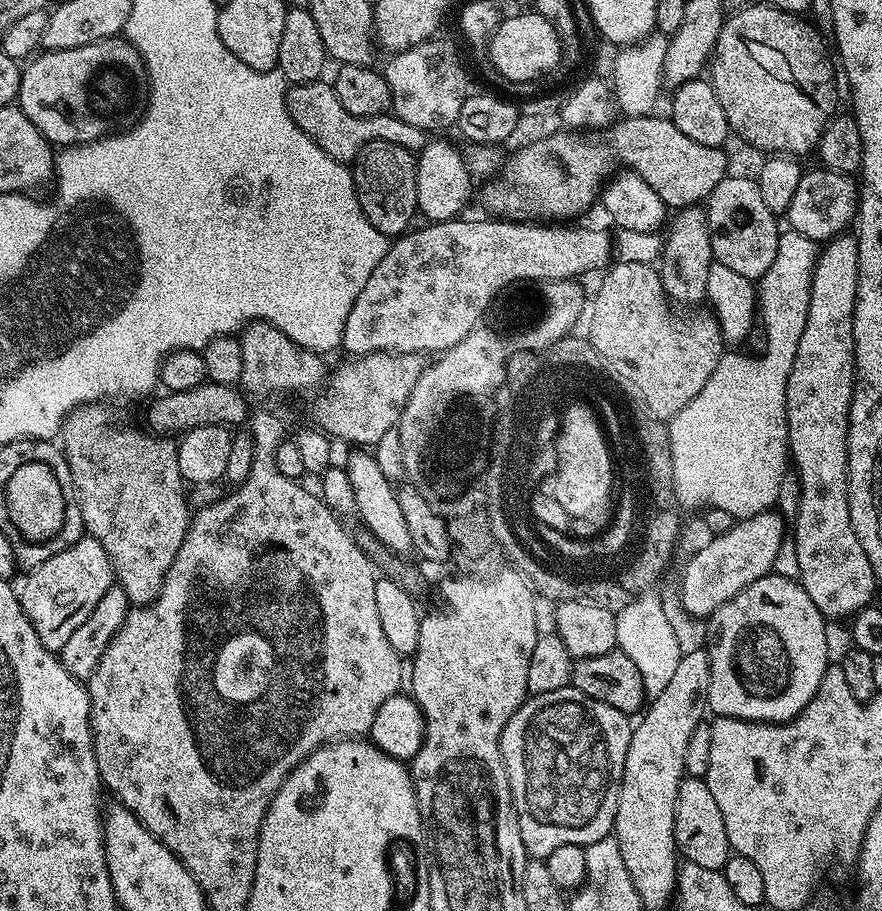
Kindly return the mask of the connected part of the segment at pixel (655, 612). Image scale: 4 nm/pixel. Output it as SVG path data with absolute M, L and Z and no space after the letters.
M642 594L633 600L635 600L633 604L619 610L616 617L616 647L626 654L626 658L634 661L634 666L638 666L638 674L642 674L644 695L653 698L662 694L662 690L666 690L666 685L671 681L671 676L681 662L684 648L680 646L680 640L661 602L654 594Z

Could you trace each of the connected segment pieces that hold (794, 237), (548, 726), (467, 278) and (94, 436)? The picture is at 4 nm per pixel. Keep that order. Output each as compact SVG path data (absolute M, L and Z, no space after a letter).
M791 230L781 231L778 238L778 254L774 258L774 263L770 266L770 270L766 270L766 274L761 276L758 281L758 316L762 324L764 320L764 332L768 335L768 349L765 350L764 356L732 356L732 354L725 354L718 362L714 374L710 374L710 382L706 382L706 386L702 386L702 390L698 390L698 394L694 394L694 398L690 403L682 406L682 410L678 410L678 414L673 420L667 421L670 454L673 458L673 486L676 489L677 501L685 509L687 507L700 508L699 510L717 508L718 510L726 510L726 514L730 514L733 518L743 518L753 516L759 512L769 511L775 505L772 503L779 498L780 487L784 484L784 471L787 468L789 471L790 468L788 419L786 418L786 382L790 378L790 370L794 366L794 354L798 354L798 338L802 338L802 330L806 330L806 314L810 306L810 282L812 281L812 271L816 265L817 255L817 241Z
M571 686L562 690L554 690L550 694L529 695L522 707L517 708L516 713L510 717L502 730L500 749L502 750L502 758L510 782L512 800L516 804L516 817L520 823L524 850L529 857L547 858L554 850L558 850L558 846L570 846L571 844L587 846L598 842L613 831L616 822L616 811L618 810L618 790L622 786L622 774L626 766L626 750L630 746L633 727L634 724L629 713L614 710L614 706L606 706L606 702L598 702L594 698L582 694L582 690Z
M503 218L464 219L428 222L423 225L425 228L413 227L389 243L386 254L374 266L374 274L370 274L366 286L362 286L362 294L358 294L354 306L350 306L350 318L346 318L342 341L343 351L348 351L349 357L371 352L443 354L480 323L480 309L486 308L484 304L501 284L538 279L539 276L557 279L574 274L584 278L587 272L599 273L607 269L614 260L613 237L600 228L564 228L568 226Z
M104 402L82 404L64 420L58 437L76 491L78 510L82 514L84 531L93 536L106 550L112 562L115 583L126 590L129 601L147 606L156 599L166 574L188 533L190 507L186 481L178 470L177 441L161 438L151 431L119 424L112 420L109 405Z

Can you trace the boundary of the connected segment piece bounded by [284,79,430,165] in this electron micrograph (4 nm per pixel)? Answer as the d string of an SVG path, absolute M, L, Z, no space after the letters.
M323 79L309 84L291 85L285 91L284 97L290 118L294 118L297 126L339 164L351 165L365 144L375 140L394 142L409 150L419 150L430 143L429 133L422 131L418 126L410 126L410 122L402 122L397 116L391 114L355 116L350 114L342 106L342 102L338 102L338 94L333 90L331 83L325 82Z

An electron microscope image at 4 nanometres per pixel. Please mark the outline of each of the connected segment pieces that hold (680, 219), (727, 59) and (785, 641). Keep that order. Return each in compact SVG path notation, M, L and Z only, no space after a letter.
M703 207L681 208L671 217L667 227L668 240L663 241L658 257L658 271L662 290L677 309L692 310L695 304L705 303L708 295L708 279L713 266L712 247L710 246L710 226L708 214Z
M766 2L749 3L725 19L716 50L710 57L710 83L714 94L718 94L718 102L722 102L722 110L726 110L728 127L735 135L764 154L791 154L800 158L803 152L811 153L815 149L828 121L837 111L837 69L833 57L831 60L824 49L823 39L825 37L797 13L771 8Z
M775 574L758 578L758 582L746 586L738 594L734 594L734 598L730 598L730 602L718 606L718 610L714 610L712 615L707 617L706 624L708 624L706 651L710 658L708 708L711 711L714 710L713 713L716 716L729 716L735 720L758 720L761 724L786 724L788 721L796 719L796 715L816 696L822 678L830 666L830 660L828 660L828 632L824 629L826 617L820 613L818 606L814 606L814 602L810 602L810 594L806 594L806 590L796 580Z

